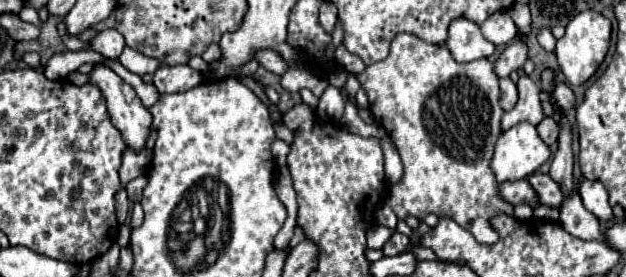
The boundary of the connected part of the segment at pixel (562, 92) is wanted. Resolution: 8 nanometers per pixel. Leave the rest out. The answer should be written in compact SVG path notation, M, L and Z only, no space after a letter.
M558 82L552 90L552 98L556 100L556 104L560 106L560 110L570 110L574 106L574 92L570 90L570 86Z

